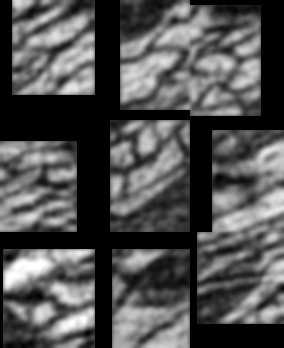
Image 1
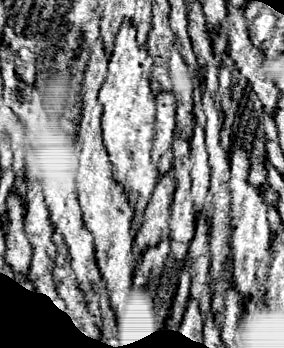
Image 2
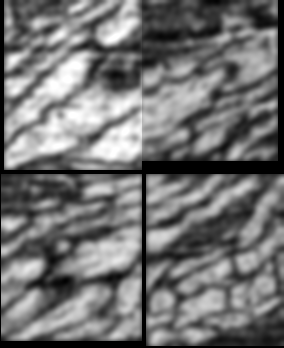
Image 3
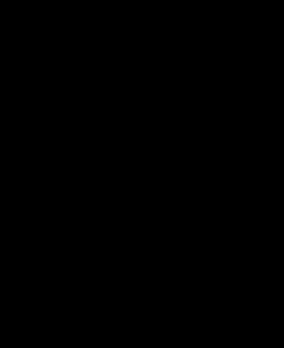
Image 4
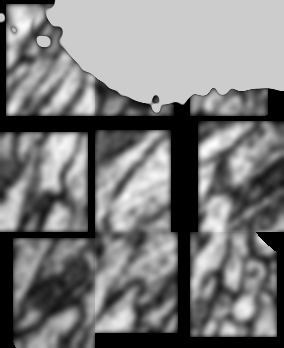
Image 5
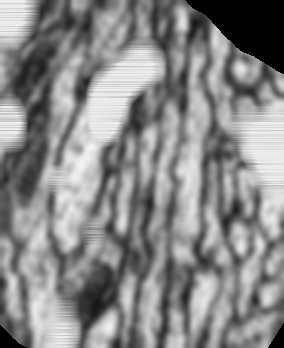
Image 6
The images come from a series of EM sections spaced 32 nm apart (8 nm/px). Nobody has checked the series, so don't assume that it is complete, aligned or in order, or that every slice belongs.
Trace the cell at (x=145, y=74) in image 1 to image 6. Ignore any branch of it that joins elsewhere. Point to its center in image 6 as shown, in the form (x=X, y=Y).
(x=77, y=193)

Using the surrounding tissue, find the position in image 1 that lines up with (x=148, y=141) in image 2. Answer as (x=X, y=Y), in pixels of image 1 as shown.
(x=35, y=146)

